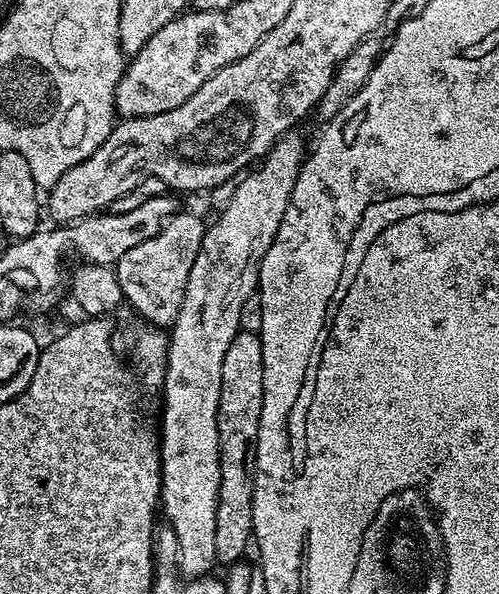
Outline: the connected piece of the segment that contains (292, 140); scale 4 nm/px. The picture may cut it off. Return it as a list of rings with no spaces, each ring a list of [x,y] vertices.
[[[296,135],[282,137],[269,150],[262,163],[253,167],[239,181],[241,184],[233,190],[228,205],[220,212],[220,217],[205,227],[198,258],[194,258],[194,267],[190,270],[190,282],[186,282],[186,298],[182,298],[182,310],[178,310],[178,318],[172,324],[168,336],[168,369],[164,375],[162,389],[164,432],[162,428],[159,433],[160,504],[163,519],[164,516],[168,519],[165,521],[176,535],[179,571],[188,578],[207,577],[211,573],[208,571],[211,570],[212,564],[217,563],[214,550],[214,518],[218,506],[220,459],[216,415],[222,390],[222,358],[226,358],[230,342],[234,342],[237,332],[241,331],[239,312],[248,298],[257,291],[260,263],[266,250],[270,250],[270,242],[274,242],[274,234],[278,234],[278,226],[282,226],[282,214],[286,214],[294,182],[300,173],[301,164],[306,159],[304,140]]]

